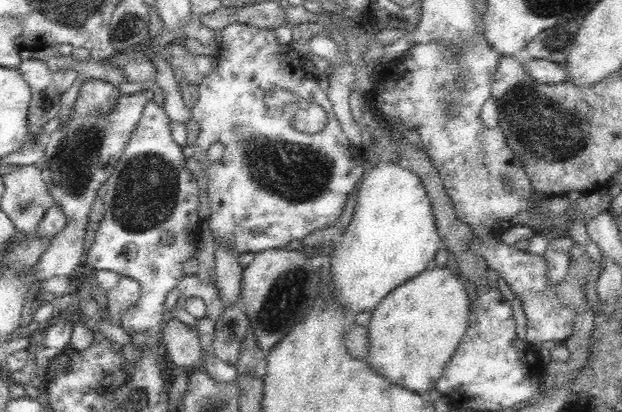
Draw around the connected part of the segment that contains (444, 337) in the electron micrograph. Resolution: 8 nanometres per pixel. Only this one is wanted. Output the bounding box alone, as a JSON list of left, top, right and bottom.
[366,266,470,394]

